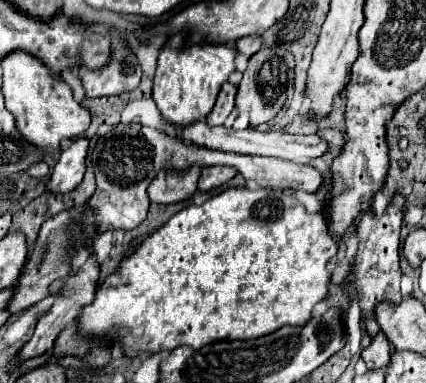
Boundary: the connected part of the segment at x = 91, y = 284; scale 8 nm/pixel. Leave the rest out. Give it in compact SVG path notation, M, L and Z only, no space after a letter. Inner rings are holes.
M92 253L92 255L88 257L88 261L68 279L70 289L68 289L64 295L56 295L56 301L54 301L52 309L50 309L46 315L42 315L42 317L38 319L38 325L36 325L36 331L34 331L32 339L22 347L22 351L20 351L20 355L18 355L20 361L22 361L22 359L36 357L36 355L42 355L42 353L46 353L46 351L50 351L50 349L54 347L54 341L56 341L56 337L60 335L60 331L62 331L68 323L72 323L72 321L78 319L82 307L86 307L88 303L92 303L94 293L96 293L98 273L100 273L100 269L98 269L98 265L96 265L96 255Z

